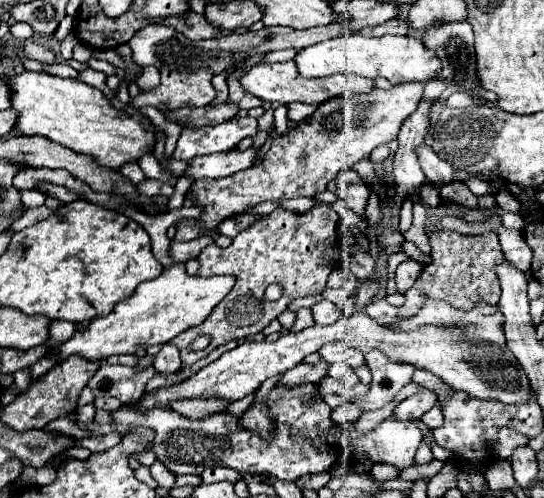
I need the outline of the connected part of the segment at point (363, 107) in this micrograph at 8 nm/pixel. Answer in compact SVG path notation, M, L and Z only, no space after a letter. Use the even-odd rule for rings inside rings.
M411 81L411 83L399 83L393 85L389 91L383 89L373 89L371 93L361 93L355 97L331 97L325 103L317 107L317 111L307 117L303 123L297 123L295 127L289 127L285 135L279 135L271 141L269 155L263 159L259 167L251 167L245 171L239 171L235 175L223 177L223 179L211 179L211 183L193 183L191 191L195 195L195 203L205 207L203 217L199 219L203 227L197 225L177 225L177 235L175 241L191 241L201 235L203 229L217 229L217 225L241 211L245 211L251 205L257 205L261 201L281 201L281 199L291 199L291 197L315 197L327 189L327 183L337 177L341 169L353 167L357 161L367 159L371 151L383 143L389 143L397 139L401 123L417 109L421 97L423 97L425 81Z

